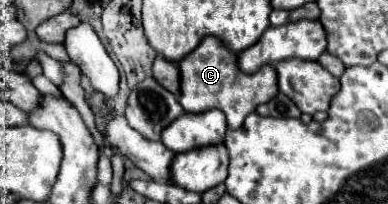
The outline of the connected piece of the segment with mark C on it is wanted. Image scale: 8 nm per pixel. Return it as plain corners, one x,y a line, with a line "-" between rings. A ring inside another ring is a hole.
204,37
200,45
188,53
180,63
180,97
178,103
186,113
204,113
208,109
220,109
226,115
230,129
240,129
244,117
250,115
260,103
268,103
278,93
276,71
264,65
260,71
246,75
238,69
236,55
228,53
216,37

